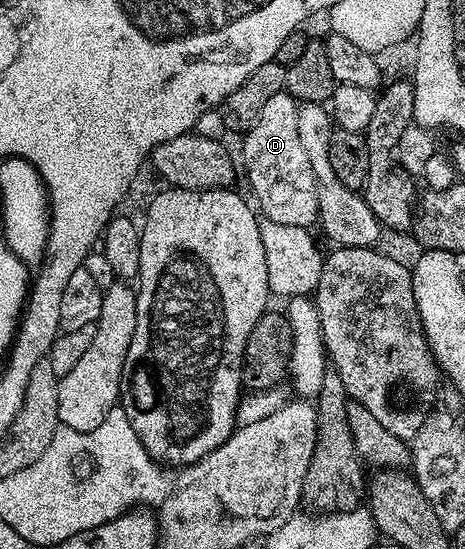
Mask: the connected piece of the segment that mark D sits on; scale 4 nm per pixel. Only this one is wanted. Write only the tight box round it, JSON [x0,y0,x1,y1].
[240,90,319,228]

